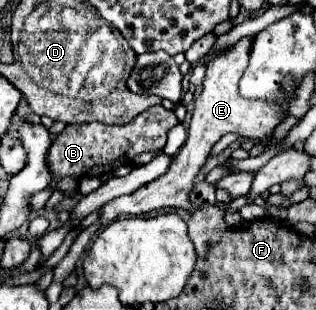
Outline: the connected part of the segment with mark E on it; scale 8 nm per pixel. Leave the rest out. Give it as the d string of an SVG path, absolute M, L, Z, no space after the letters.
M254 35L242 37L234 47L230 47L226 53L218 55L216 59L212 59L206 65L206 79L204 79L202 91L194 99L194 113L192 113L190 127L188 127L188 139L180 147L178 155L174 155L172 167L168 167L168 171L164 175L160 175L160 179L154 179L152 183L146 183L144 187L140 187L134 193L122 195L122 197L106 203L100 213L102 223L110 223L118 217L120 219L138 217L138 215L144 215L148 211L162 209L162 207L190 211L188 193L196 181L196 175L200 173L202 165L206 163L206 159L210 155L212 145L224 133L234 131L234 133L240 133L242 137L248 137L254 141L264 141L286 119L286 115L276 115L276 107L272 107L272 103L260 103L260 99L244 99L238 91L238 81L244 73L244 67L248 65L248 51L252 47L252 39L254 39Z

